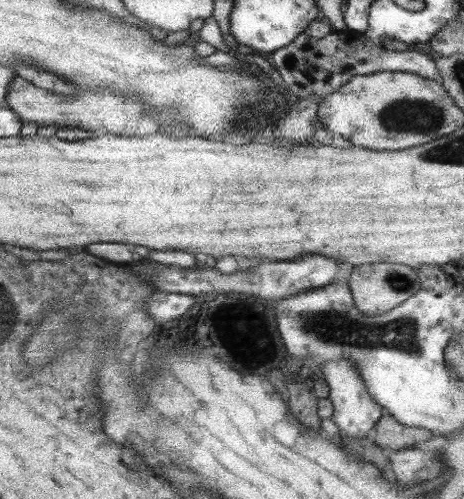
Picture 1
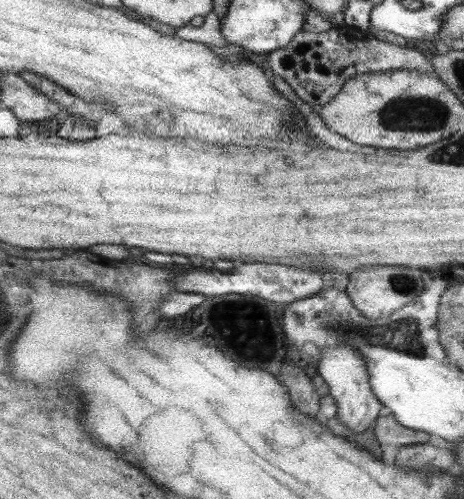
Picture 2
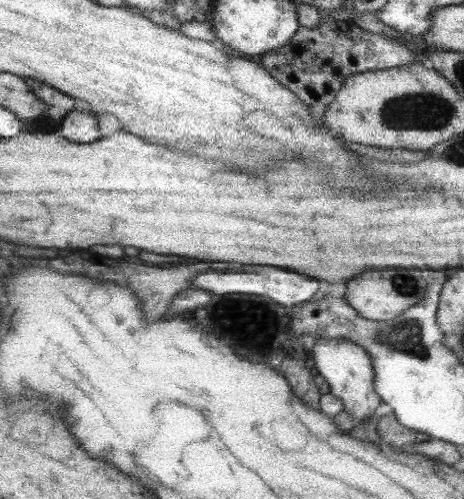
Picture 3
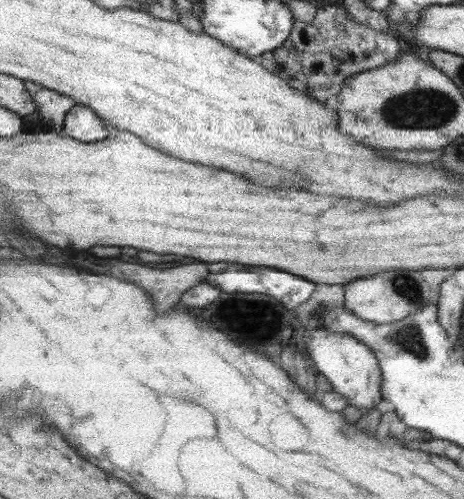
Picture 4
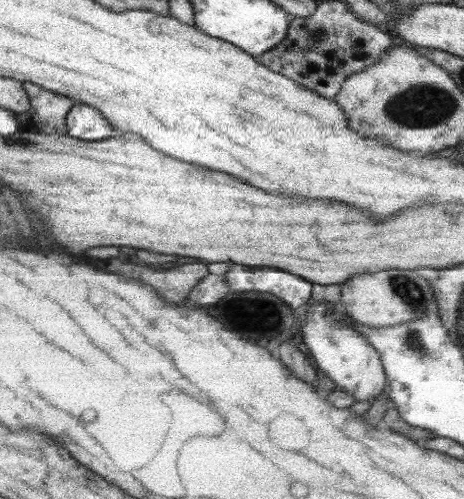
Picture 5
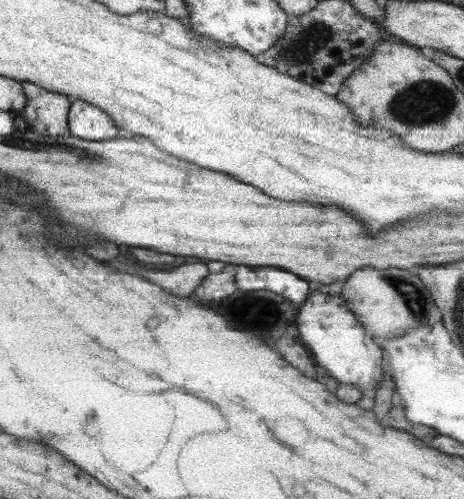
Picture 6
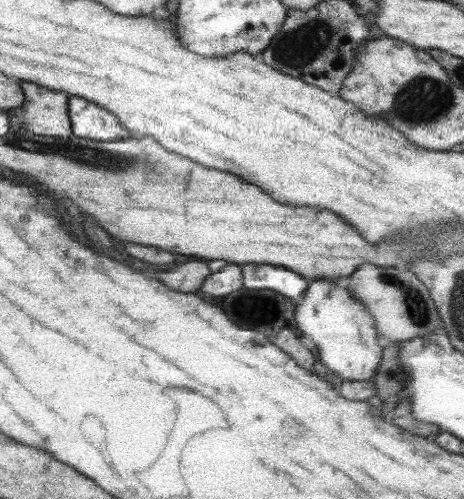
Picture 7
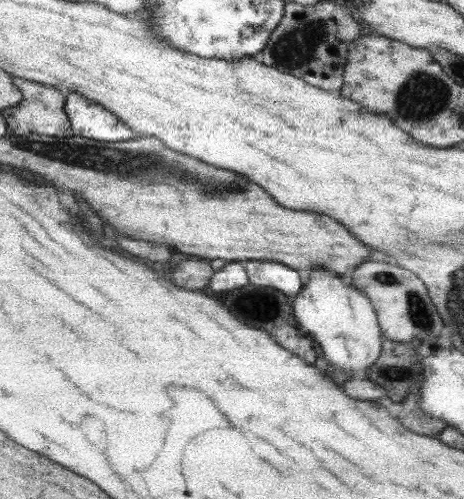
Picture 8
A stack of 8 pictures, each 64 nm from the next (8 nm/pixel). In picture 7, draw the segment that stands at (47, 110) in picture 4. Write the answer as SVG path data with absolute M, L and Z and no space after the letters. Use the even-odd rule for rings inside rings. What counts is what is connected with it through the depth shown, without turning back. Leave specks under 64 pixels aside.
M19 80L19 83L24 87L26 99L24 105L14 111L18 122L41 136L66 139L74 135L69 94L39 86L34 82Z

